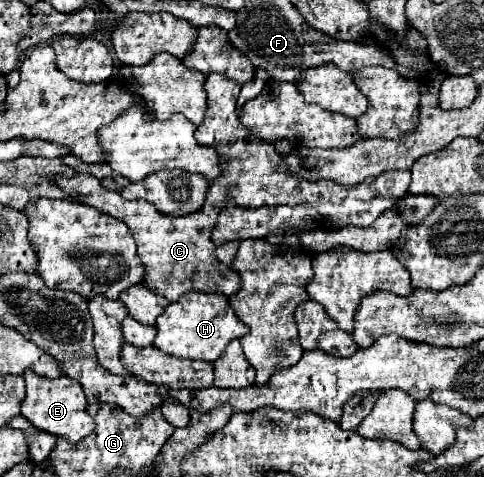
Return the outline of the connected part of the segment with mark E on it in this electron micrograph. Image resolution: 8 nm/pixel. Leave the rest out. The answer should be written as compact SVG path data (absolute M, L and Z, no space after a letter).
M27 370L23 374L25 378L25 386L27 386L27 394L23 398L23 406L21 406L21 414L39 430L63 436L71 442L79 442L81 438L85 438L87 434L91 434L95 430L95 420L87 414L87 398L83 394L83 388L79 386L79 382L61 376L61 378L47 378L47 376L39 376L33 370Z

